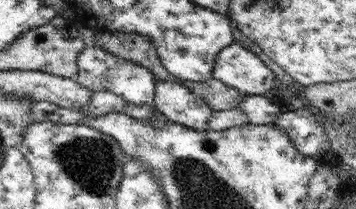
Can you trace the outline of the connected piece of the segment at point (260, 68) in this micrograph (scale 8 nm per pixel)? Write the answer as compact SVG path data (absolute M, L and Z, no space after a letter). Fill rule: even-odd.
M235 41L219 52L212 76L243 95L264 95L274 88L276 80L275 74L243 41Z

